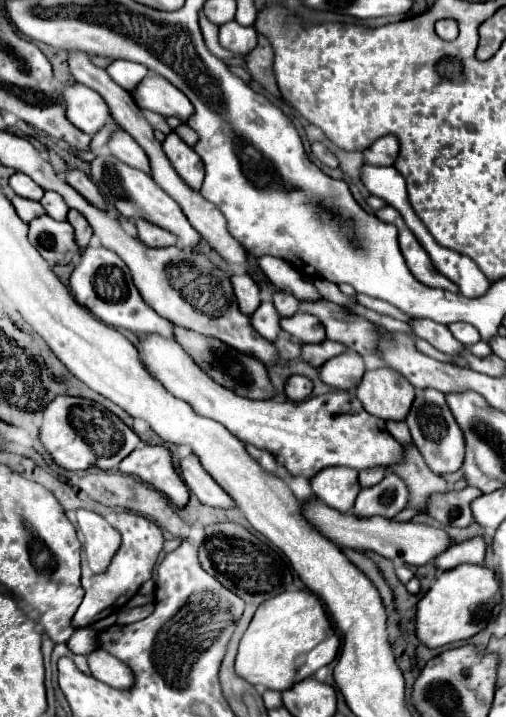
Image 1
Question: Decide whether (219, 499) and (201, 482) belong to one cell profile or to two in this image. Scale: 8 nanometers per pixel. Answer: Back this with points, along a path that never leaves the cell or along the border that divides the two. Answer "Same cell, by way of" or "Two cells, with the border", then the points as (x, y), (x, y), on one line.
Same cell, by way of (211, 489)

